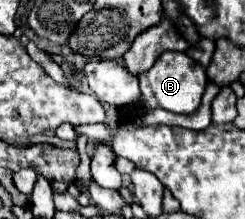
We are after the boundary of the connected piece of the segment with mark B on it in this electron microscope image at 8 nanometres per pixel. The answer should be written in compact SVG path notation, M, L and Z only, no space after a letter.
M164 52L152 70L138 76L144 108L164 108L174 114L194 114L200 108L204 88L208 84L206 70L184 52Z

